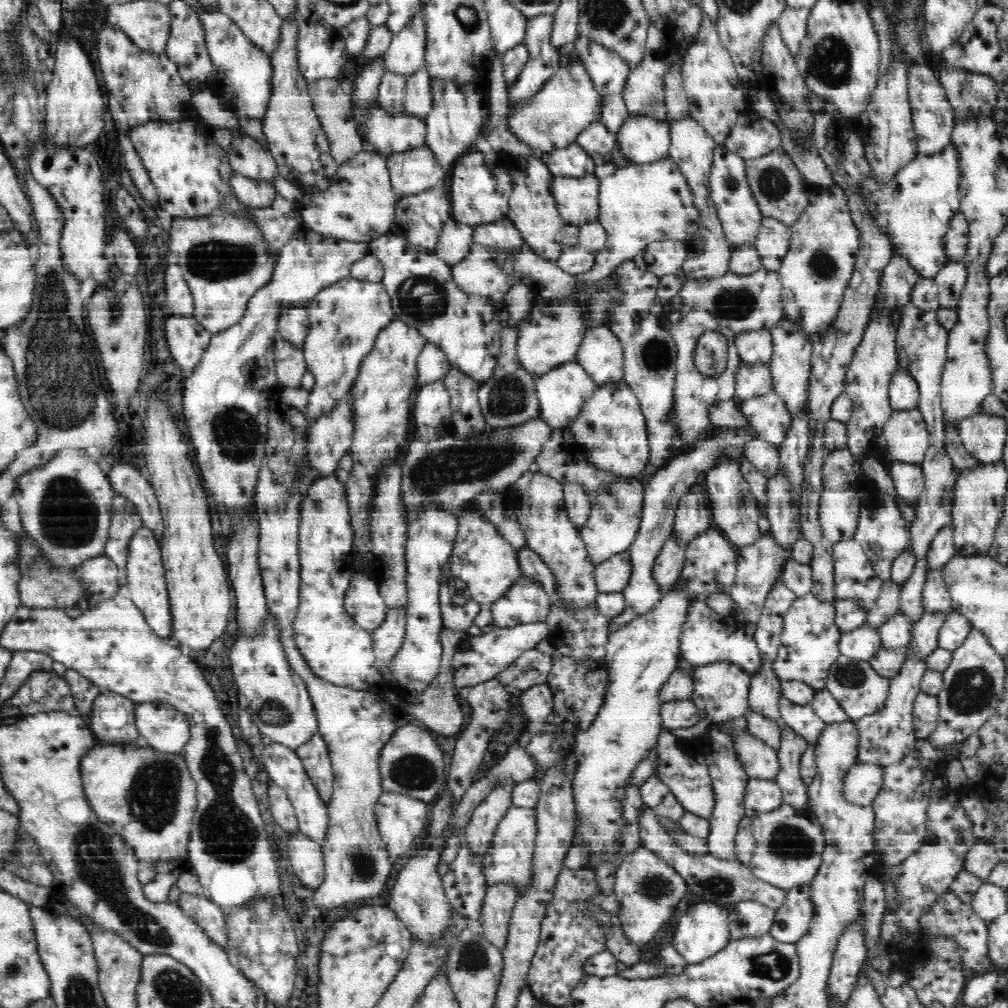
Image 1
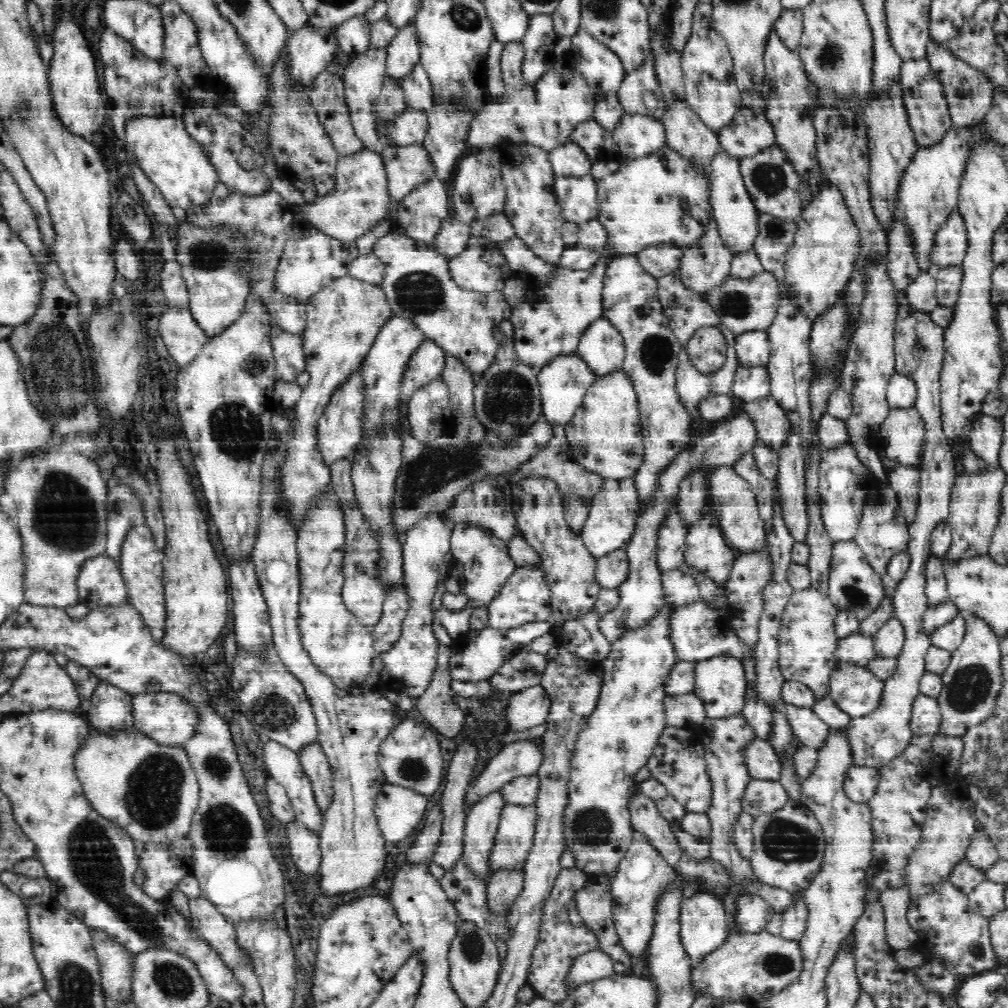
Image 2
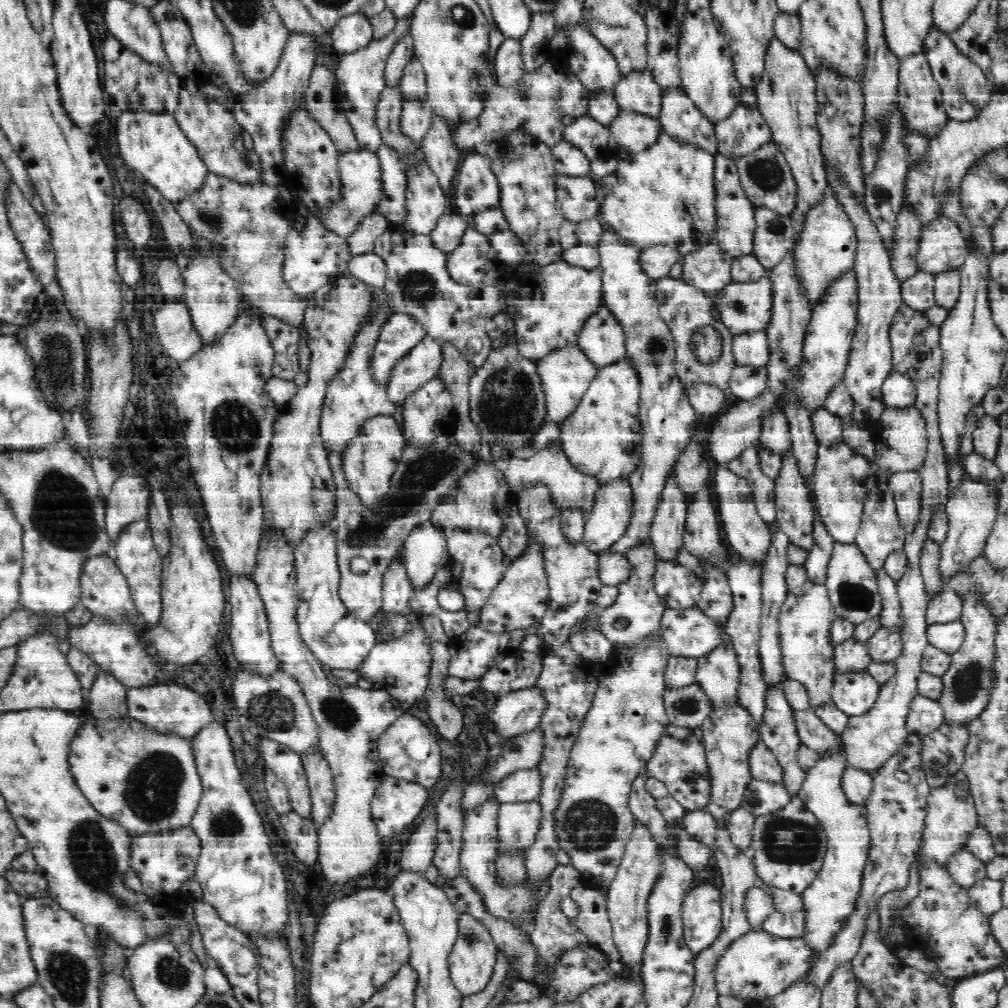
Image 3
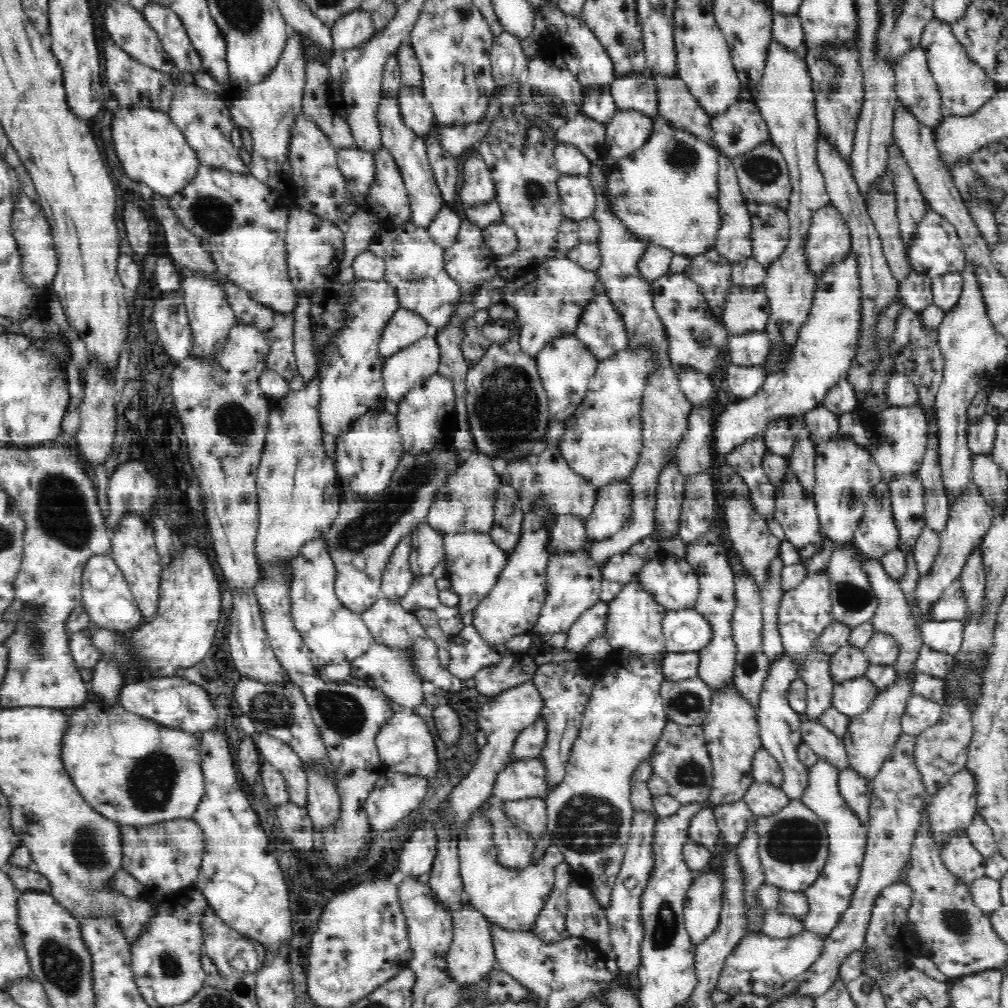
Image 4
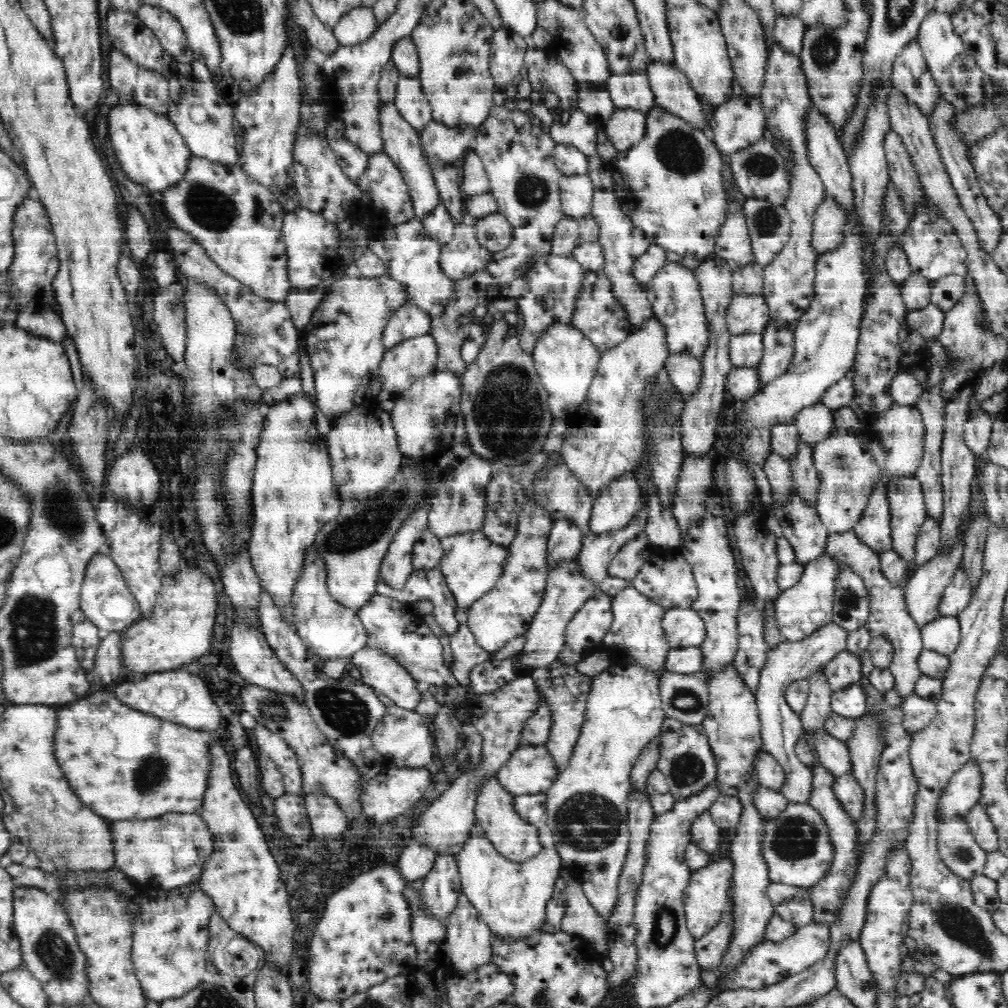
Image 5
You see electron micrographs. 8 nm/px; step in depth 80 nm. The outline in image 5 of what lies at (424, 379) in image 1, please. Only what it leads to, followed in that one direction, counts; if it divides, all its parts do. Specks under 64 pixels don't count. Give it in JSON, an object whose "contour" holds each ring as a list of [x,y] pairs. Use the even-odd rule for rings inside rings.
{"contour":[[[430,333],[386,350],[379,364],[382,387],[400,396],[412,383],[436,370],[437,356],[438,346]]]}

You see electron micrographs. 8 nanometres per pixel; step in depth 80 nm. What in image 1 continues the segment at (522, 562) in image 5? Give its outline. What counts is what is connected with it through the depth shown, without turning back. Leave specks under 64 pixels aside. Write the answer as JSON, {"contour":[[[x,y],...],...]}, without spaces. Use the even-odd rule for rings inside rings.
{"contour":[[[520,575],[519,582],[501,599],[491,603],[493,624],[498,628],[512,628],[528,622],[546,622],[550,614],[550,595],[536,579]]]}

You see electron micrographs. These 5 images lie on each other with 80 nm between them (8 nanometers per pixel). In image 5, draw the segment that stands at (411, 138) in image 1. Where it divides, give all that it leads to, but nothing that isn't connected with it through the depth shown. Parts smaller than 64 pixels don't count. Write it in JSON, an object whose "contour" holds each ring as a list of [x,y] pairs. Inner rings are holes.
{"contour":[[[400,74],[393,103],[404,119],[418,132],[433,120],[432,109],[419,78],[410,79],[408,75]]]}

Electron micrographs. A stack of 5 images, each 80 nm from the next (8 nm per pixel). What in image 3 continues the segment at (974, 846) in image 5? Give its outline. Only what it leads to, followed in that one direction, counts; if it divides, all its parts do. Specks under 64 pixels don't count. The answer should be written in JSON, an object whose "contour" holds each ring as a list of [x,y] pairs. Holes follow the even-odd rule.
{"contour":[[[966,846],[951,856],[946,870],[952,875],[958,885],[967,889],[975,882],[987,877],[986,863],[976,859]]]}

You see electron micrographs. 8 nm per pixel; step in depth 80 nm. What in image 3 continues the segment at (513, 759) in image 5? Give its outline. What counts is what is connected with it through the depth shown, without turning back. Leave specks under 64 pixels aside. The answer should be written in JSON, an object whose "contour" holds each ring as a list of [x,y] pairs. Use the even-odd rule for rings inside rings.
{"contour":[[[539,768],[514,771],[494,786],[495,799],[500,803],[527,803],[537,801],[542,792]]]}

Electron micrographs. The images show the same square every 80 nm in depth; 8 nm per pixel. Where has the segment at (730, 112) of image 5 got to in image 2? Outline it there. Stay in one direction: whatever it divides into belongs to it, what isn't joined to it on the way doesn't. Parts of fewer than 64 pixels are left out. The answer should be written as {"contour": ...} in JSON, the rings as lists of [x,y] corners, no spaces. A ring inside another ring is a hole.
{"contour":[[[748,107],[738,110],[734,120],[718,134],[719,146],[730,156],[742,158],[756,154],[760,149],[775,144],[775,132],[764,113],[756,114]]]}

